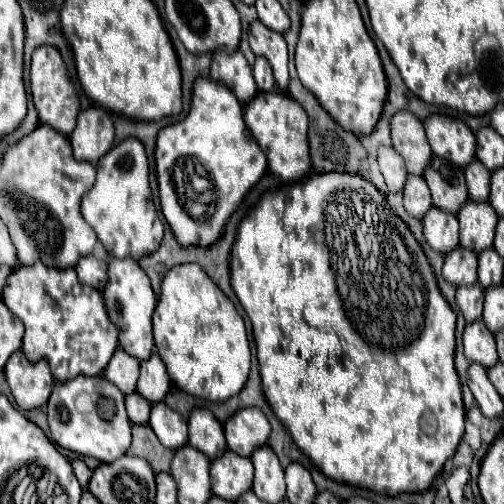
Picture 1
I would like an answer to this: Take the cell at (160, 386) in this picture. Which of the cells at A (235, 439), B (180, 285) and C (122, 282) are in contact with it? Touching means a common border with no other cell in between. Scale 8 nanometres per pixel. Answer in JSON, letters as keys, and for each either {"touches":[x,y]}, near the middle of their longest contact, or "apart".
{"A":"apart","B":{"touches":[165,366]},"C":{"touches":[149,357]}}

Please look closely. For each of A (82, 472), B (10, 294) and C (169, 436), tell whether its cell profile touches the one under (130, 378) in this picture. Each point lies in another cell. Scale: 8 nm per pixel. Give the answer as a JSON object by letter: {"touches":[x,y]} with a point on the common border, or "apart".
{"A":"apart","B":{"touches":[109,360]},"C":"apart"}

